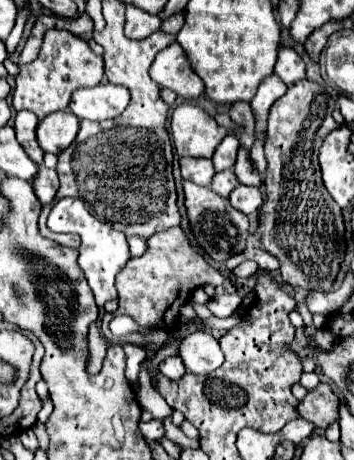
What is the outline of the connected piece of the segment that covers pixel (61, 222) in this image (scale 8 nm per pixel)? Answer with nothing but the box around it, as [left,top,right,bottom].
[47,198,129,308]

